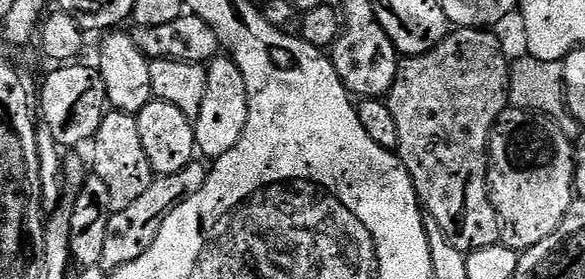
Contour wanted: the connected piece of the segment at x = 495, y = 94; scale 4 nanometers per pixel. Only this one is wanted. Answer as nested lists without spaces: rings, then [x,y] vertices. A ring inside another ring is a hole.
[[[455,29],[428,53],[407,57],[399,66],[399,77],[385,100],[397,119],[399,162],[407,168],[426,216],[437,219],[437,227],[445,231],[449,243],[462,253],[500,244],[499,216],[491,202],[487,187],[487,167],[491,133],[511,96],[511,66],[507,53],[495,31],[485,29]]]

